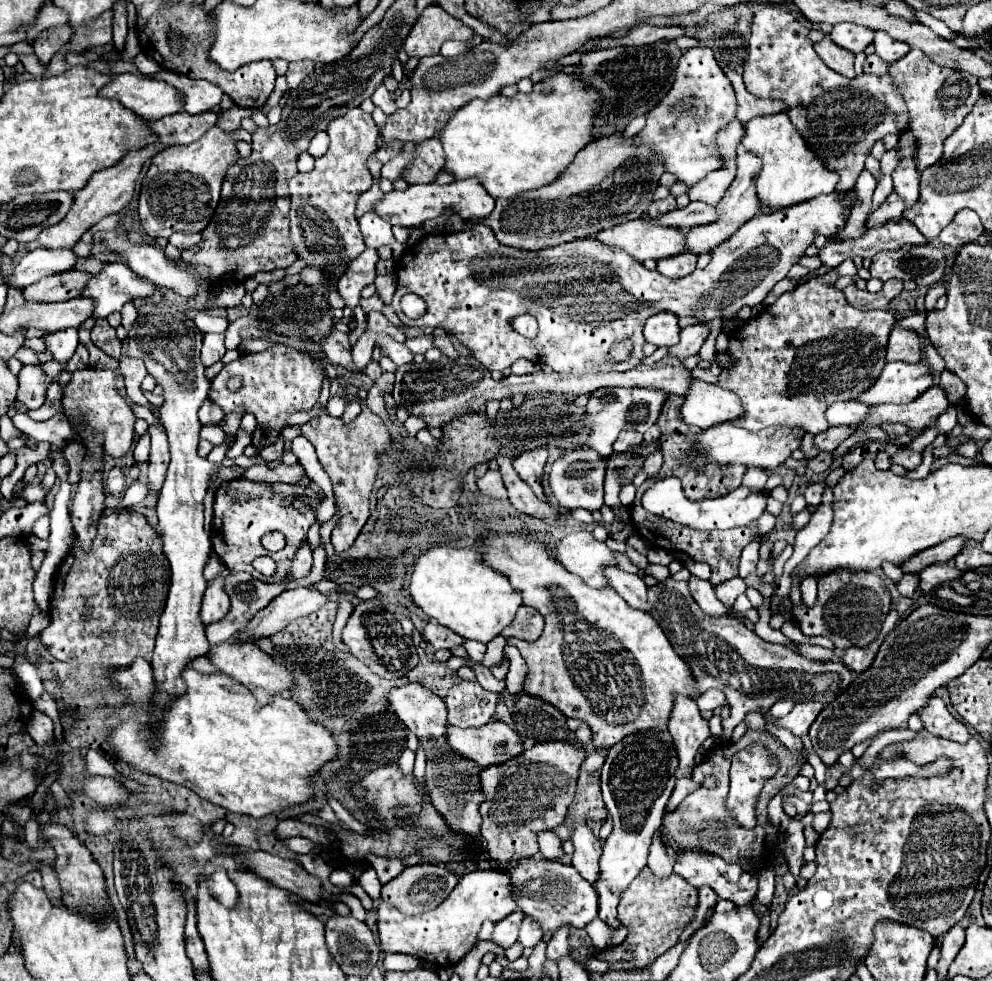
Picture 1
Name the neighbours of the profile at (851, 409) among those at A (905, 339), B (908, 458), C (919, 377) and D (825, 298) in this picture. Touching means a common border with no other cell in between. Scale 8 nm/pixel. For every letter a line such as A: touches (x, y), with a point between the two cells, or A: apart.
A: apart
B: apart
C: touches (864, 403)
D: touches (834, 403)

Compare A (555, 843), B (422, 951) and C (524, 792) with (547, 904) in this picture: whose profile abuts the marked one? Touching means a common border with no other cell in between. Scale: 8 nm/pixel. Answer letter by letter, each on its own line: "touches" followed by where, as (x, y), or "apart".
A: touches (547, 859)
B: touches (511, 885)
C: touches (519, 858)

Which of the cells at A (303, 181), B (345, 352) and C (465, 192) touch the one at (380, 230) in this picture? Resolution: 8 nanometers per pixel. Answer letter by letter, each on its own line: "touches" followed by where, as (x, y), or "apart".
A: touches (361, 234)
B: apart
C: touches (382, 219)

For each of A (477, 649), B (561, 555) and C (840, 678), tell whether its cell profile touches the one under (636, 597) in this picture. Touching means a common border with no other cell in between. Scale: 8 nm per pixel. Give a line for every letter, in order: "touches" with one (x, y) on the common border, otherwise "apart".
A: apart
B: touches (606, 575)
C: touches (647, 600)

